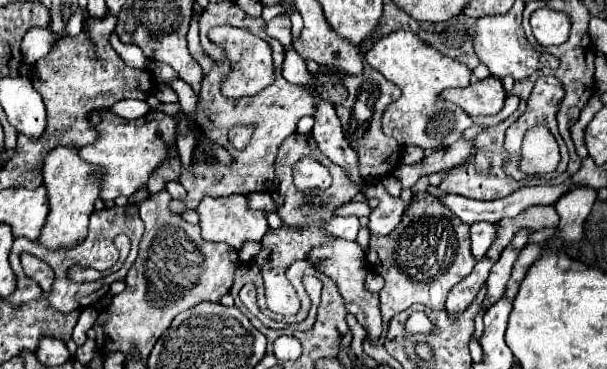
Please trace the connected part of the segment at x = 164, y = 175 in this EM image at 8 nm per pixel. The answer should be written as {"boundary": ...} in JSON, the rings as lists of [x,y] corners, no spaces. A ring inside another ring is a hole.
{"boundary":[[[172,157],[166,165],[158,167],[158,169],[154,171],[152,179],[148,181],[148,193],[154,195],[154,193],[158,193],[158,191],[164,191],[166,183],[170,183],[170,181],[180,181],[180,169],[182,169],[182,165],[180,165],[180,159],[178,159],[178,157]]]}

